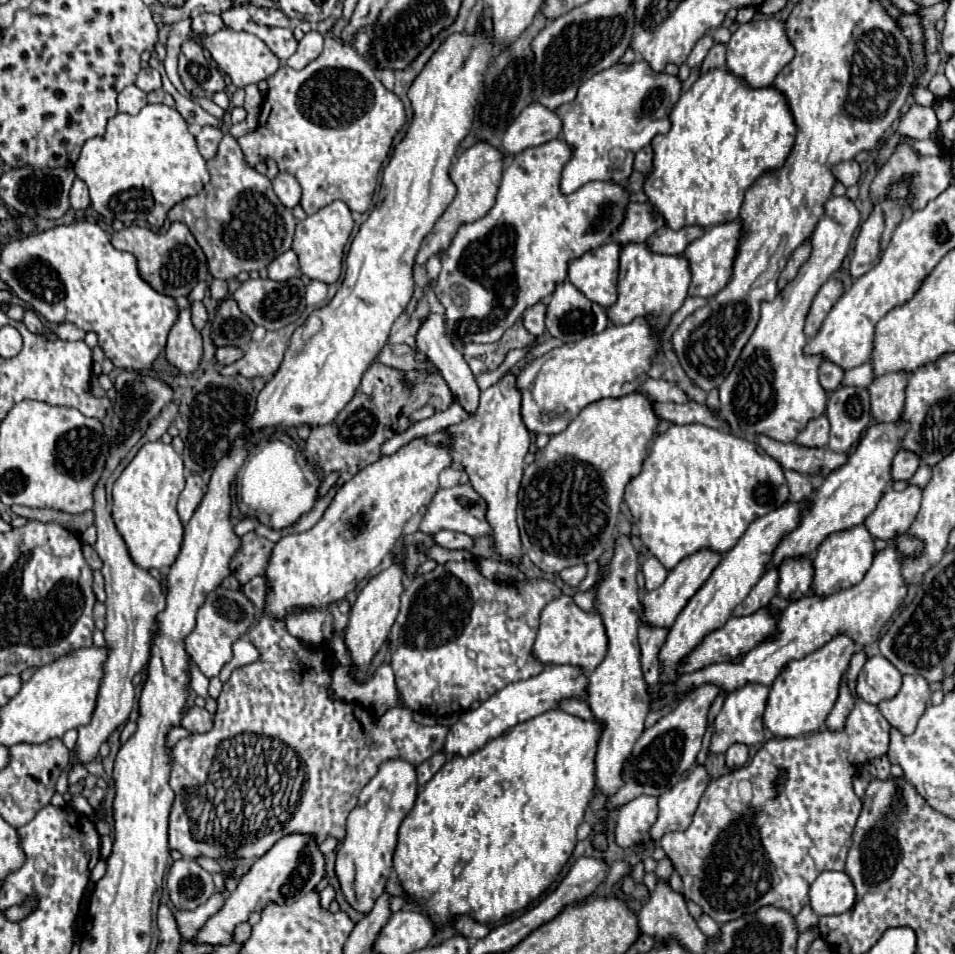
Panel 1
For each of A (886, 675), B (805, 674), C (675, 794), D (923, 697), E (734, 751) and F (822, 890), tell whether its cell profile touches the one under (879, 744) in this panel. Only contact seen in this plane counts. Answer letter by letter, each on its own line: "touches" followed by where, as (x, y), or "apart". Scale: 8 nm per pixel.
A: touches (865, 700)
B: touches (797, 736)
C: touches (692, 816)
D: touches (884, 716)
E: touches (739, 767)
F: touches (817, 876)

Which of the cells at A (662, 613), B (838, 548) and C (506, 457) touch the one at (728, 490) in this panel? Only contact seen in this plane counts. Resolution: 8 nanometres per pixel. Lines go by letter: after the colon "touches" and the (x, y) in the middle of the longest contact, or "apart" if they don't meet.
A: touches (695, 552)
B: apart
C: apart

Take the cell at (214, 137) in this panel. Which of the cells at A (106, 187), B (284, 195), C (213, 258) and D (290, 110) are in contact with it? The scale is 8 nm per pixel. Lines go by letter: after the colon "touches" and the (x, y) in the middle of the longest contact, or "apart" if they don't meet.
A: touches (199, 150)
B: apart
C: touches (218, 147)
D: apart

